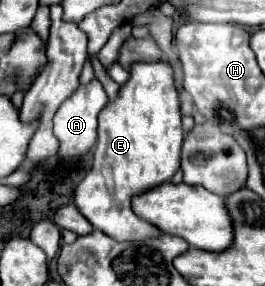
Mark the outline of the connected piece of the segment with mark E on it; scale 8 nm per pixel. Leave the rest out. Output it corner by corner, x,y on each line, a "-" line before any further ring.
164,59
134,63
130,79
120,85
118,97
108,101
98,117
94,163
74,191
78,211
94,229
100,229
116,241
142,241
142,237
156,237
160,231
134,215
130,199
146,189
170,181
180,167
182,141
180,93
174,85
172,65

